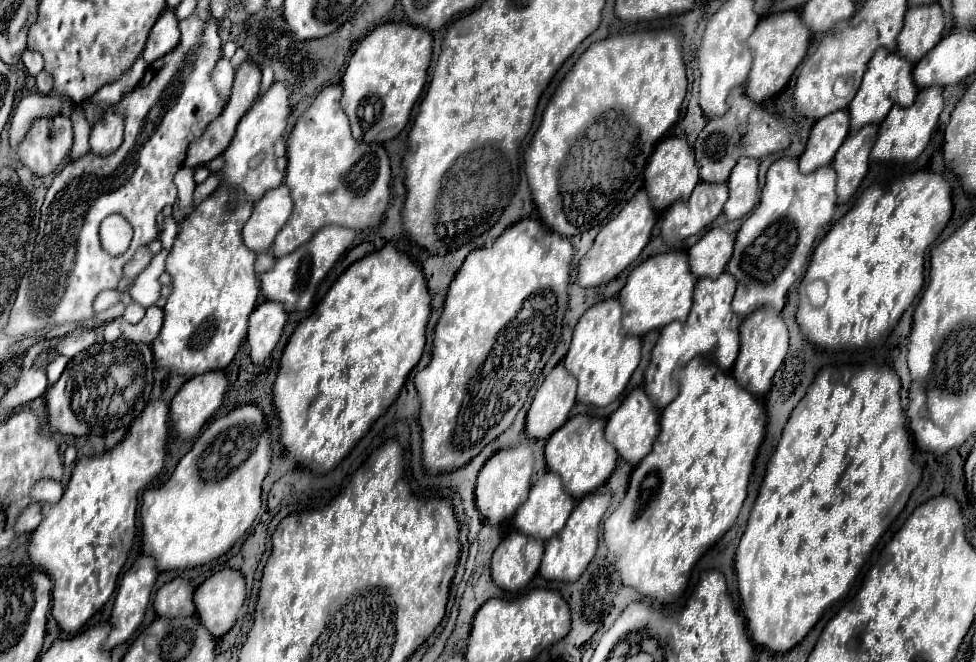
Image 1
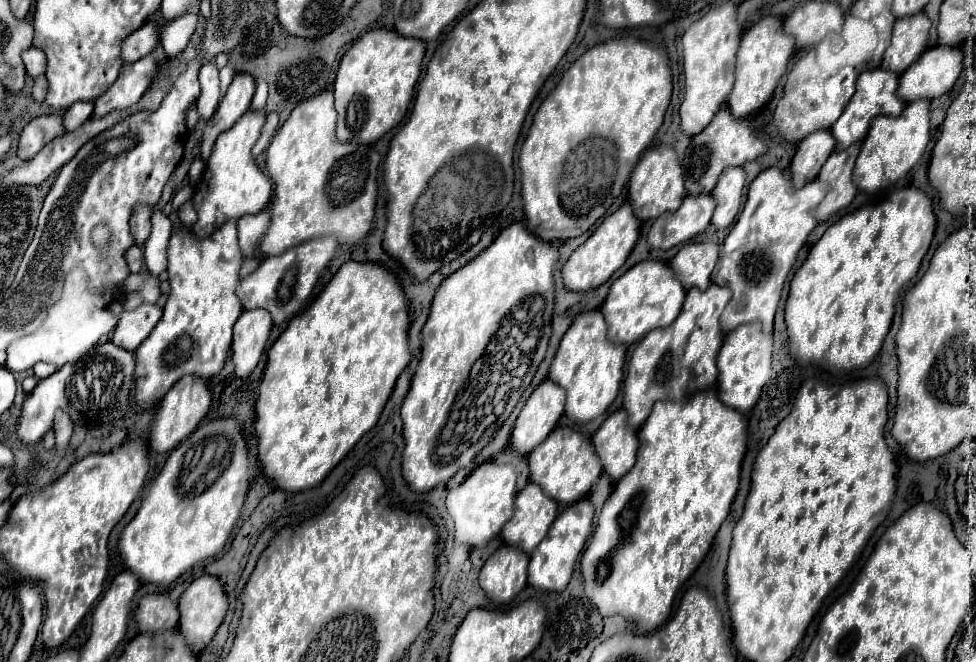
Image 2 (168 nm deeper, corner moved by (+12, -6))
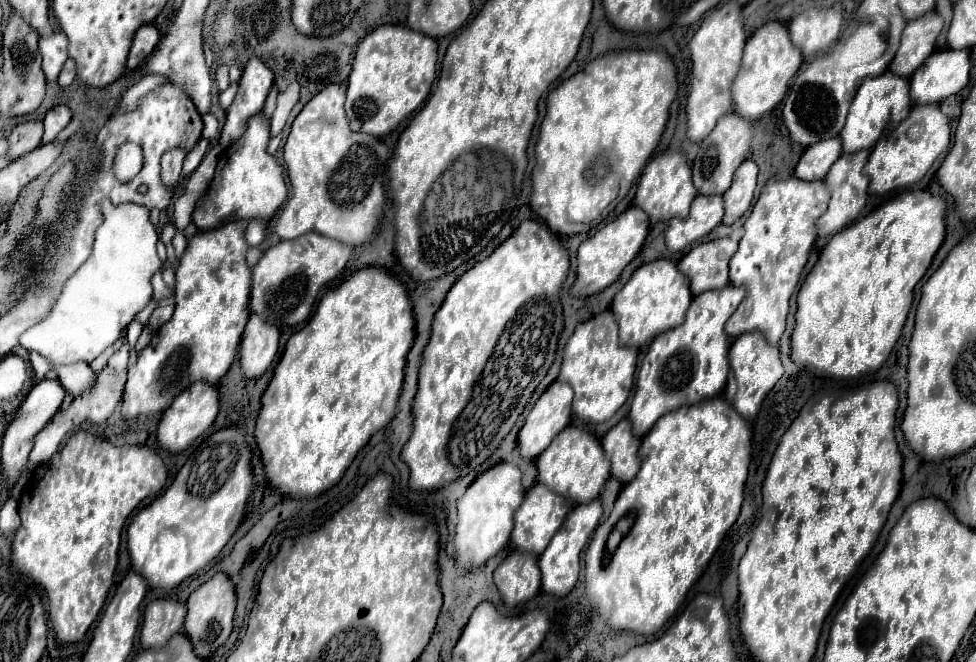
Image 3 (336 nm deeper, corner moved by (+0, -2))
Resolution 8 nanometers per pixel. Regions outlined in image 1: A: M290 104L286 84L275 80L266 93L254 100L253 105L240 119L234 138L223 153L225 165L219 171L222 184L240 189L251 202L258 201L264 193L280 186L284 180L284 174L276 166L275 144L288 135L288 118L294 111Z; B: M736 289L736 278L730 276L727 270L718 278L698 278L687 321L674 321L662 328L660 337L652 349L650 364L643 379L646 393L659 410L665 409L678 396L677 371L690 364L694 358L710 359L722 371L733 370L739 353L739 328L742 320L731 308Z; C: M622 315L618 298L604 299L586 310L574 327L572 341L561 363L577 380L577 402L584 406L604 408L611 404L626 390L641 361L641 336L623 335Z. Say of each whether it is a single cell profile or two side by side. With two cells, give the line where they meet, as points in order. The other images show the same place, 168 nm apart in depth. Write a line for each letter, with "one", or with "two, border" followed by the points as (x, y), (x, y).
A: one
B: one
C: one

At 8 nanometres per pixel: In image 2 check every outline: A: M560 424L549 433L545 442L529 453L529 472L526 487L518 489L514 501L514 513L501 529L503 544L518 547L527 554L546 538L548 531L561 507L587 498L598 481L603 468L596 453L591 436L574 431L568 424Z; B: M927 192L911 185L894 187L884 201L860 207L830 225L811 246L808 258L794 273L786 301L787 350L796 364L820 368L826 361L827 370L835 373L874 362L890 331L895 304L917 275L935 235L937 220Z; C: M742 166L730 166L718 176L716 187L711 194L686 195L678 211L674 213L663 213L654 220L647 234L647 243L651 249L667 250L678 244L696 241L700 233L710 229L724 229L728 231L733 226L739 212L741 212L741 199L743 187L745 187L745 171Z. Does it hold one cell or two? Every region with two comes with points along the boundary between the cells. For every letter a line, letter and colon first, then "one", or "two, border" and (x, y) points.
A: two, border (527, 481), (535, 482), (560, 507)
B: one
C: two, border (711, 193), (714, 202), (714, 209), (710, 220), (711, 226)

